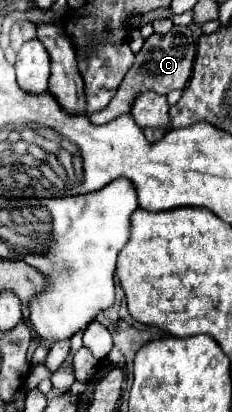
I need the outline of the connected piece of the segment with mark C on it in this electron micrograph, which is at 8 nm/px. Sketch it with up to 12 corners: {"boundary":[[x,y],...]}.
{"boundary":[[187,26],[149,36],[113,100],[91,124],[129,114],[141,90],[169,94],[191,78]]}

